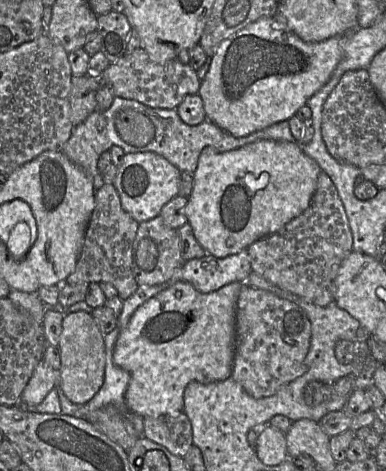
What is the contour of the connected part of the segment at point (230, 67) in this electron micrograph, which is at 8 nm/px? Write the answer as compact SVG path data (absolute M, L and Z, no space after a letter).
M275 17L261 18L248 25L230 38L223 40L218 46L215 54L211 57L210 67L204 79L201 81L198 91L198 95L200 95L203 101L207 120L213 122L224 132L234 137L245 137L280 121L288 121L291 117L297 114L297 111L302 106L307 105L307 101L311 96L328 82L337 64L342 58L345 38L346 36L335 36L320 42L305 42L297 34L289 30L283 21L280 21Z

